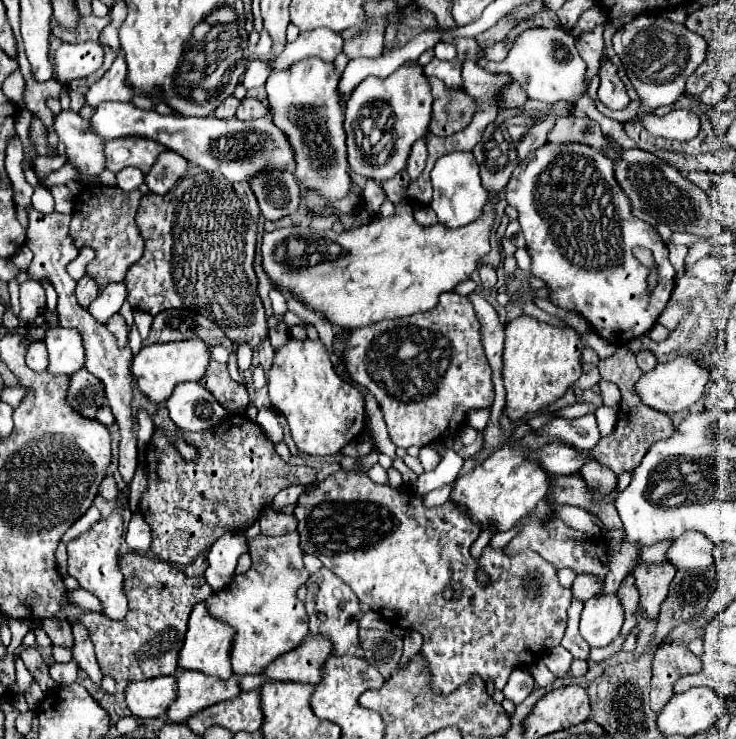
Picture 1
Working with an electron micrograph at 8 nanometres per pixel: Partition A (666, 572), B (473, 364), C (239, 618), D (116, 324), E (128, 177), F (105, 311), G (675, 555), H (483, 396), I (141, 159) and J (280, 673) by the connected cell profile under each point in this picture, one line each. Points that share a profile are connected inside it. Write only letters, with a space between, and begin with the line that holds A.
A
B H
C
D
E
F
G
I
J

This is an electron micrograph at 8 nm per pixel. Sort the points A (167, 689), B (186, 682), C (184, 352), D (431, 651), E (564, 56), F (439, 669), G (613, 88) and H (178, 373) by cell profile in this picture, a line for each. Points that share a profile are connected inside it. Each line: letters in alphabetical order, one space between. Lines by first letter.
A
B
C H
D F
E
G

